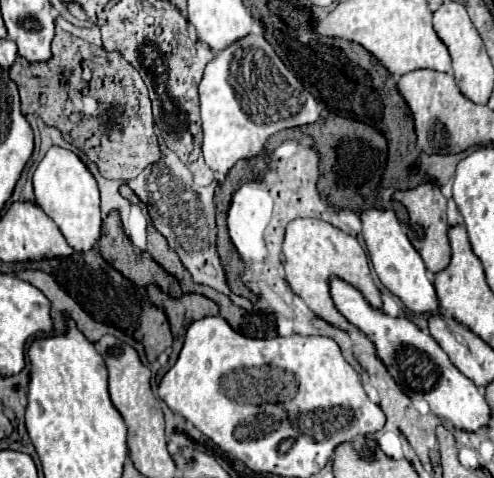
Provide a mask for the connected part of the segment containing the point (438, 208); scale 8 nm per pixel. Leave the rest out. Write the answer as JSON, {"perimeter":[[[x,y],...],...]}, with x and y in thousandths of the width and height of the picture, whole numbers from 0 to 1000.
{"perimeter":[[[860,381],[832,397],[804,397],[796,406],[796,414],[816,423],[816,431],[828,444],[828,502],[840,515],[840,523],[852,531],[864,565],[877,573],[897,565],[909,552],[913,523],[909,523],[909,506],[905,506],[905,477],[909,477],[905,452],[901,452],[905,418],[893,406],[893,397],[885,389],[877,389],[872,381]]]}

